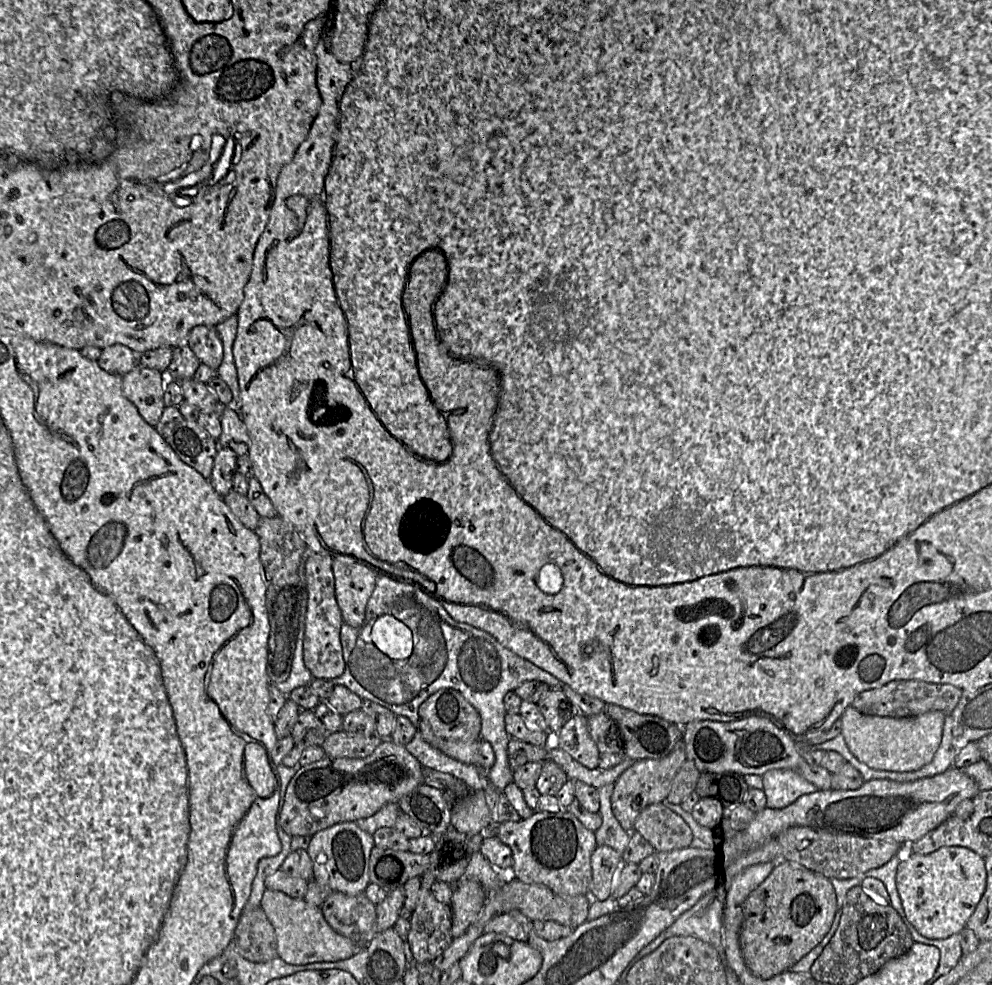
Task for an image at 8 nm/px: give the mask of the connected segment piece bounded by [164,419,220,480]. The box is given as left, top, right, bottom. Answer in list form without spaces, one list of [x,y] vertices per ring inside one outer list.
[[[182,419],[164,435],[164,440],[182,462],[205,479],[210,479],[214,458],[220,447],[218,441],[197,421]]]

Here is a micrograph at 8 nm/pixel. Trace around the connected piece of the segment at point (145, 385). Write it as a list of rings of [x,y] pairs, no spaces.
[[[137,364],[122,377],[122,393],[137,408],[140,416],[152,427],[165,408],[163,395],[166,374]]]

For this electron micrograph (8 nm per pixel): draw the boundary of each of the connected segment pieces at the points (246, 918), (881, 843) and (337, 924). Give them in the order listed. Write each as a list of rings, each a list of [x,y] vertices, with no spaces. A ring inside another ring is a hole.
[[[261,907],[241,914],[234,941],[239,954],[248,961],[264,963],[279,957],[274,927]]]
[[[806,826],[790,827],[781,832],[776,839],[781,846],[782,860],[801,864],[804,867],[818,872],[829,879],[854,878],[869,870],[879,868],[886,864],[892,857],[897,856],[897,853],[903,847],[903,844],[894,841],[863,838],[847,833],[833,833]]]
[[[333,892],[320,909],[328,924],[358,947],[369,944],[378,933],[376,905],[364,892],[358,895]]]

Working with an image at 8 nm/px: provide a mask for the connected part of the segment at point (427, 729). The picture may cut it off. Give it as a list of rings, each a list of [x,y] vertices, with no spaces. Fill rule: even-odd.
[[[420,720],[419,729],[423,739],[434,748],[453,759],[479,767],[480,739],[462,742],[440,738],[425,720]]]

